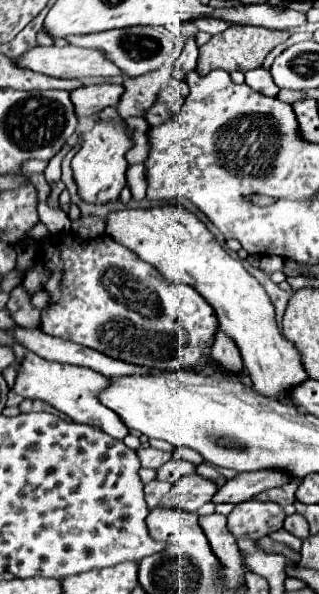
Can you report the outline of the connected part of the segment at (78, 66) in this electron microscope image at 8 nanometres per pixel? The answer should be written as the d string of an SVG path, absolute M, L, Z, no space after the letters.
M37 46L37 50L29 50L25 58L19 58L17 64L53 78L123 76L121 68L113 64L105 54L77 46Z

